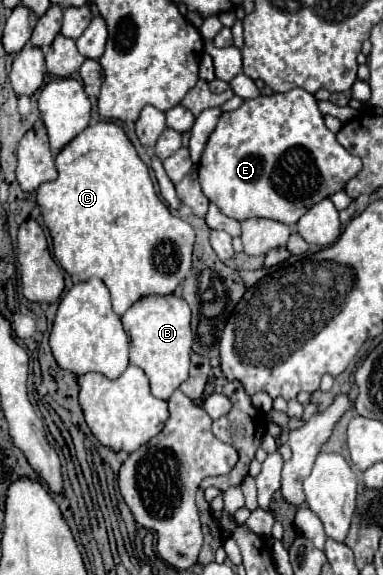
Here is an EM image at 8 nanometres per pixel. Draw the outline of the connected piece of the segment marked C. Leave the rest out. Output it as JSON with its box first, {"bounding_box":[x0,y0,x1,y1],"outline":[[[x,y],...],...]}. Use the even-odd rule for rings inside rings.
{"bounding_box":[37,121,195,315],"outline":[[[113,121],[89,125],[57,153],[55,165],[59,177],[37,187],[37,205],[41,207],[43,221],[53,239],[55,261],[69,275],[81,281],[87,281],[89,277],[103,279],[117,315],[123,315],[143,295],[173,293],[181,279],[185,279],[191,271],[195,231],[187,221],[175,217],[161,201],[149,177],[147,165],[139,159],[125,131]]]}

